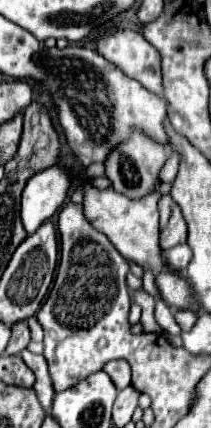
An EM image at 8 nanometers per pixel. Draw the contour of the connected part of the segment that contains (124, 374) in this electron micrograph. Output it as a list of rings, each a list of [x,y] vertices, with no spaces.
[[[110,361],[104,371],[110,375],[110,379],[114,381],[114,385],[118,389],[124,389],[130,385],[130,365],[128,363],[118,363],[118,361]]]

